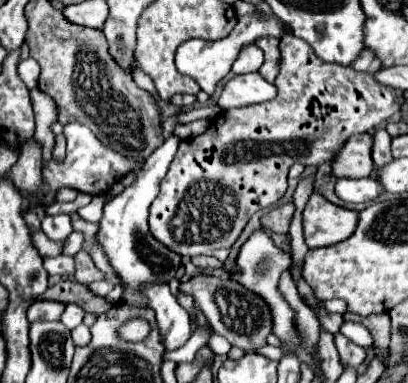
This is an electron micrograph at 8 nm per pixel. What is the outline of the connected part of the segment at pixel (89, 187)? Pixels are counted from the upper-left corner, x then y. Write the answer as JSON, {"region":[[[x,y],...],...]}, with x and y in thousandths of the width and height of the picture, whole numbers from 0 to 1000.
{"region":[[[167,321],[157,326],[157,358],[162,358],[162,415],[152,426],[142,420],[118,420],[108,426],[108,473],[113,473],[113,499],[108,499],[108,535],[127,535],[132,530],[132,504],[147,488],[176,488],[191,493],[201,504],[221,504],[221,509],[245,509],[260,504],[270,493],[270,483],[279,483],[299,457],[333,446],[338,426],[324,410],[304,410],[275,389],[265,389],[260,379],[250,379],[240,363],[225,363],[225,342],[211,337],[206,326],[191,321]]]}

